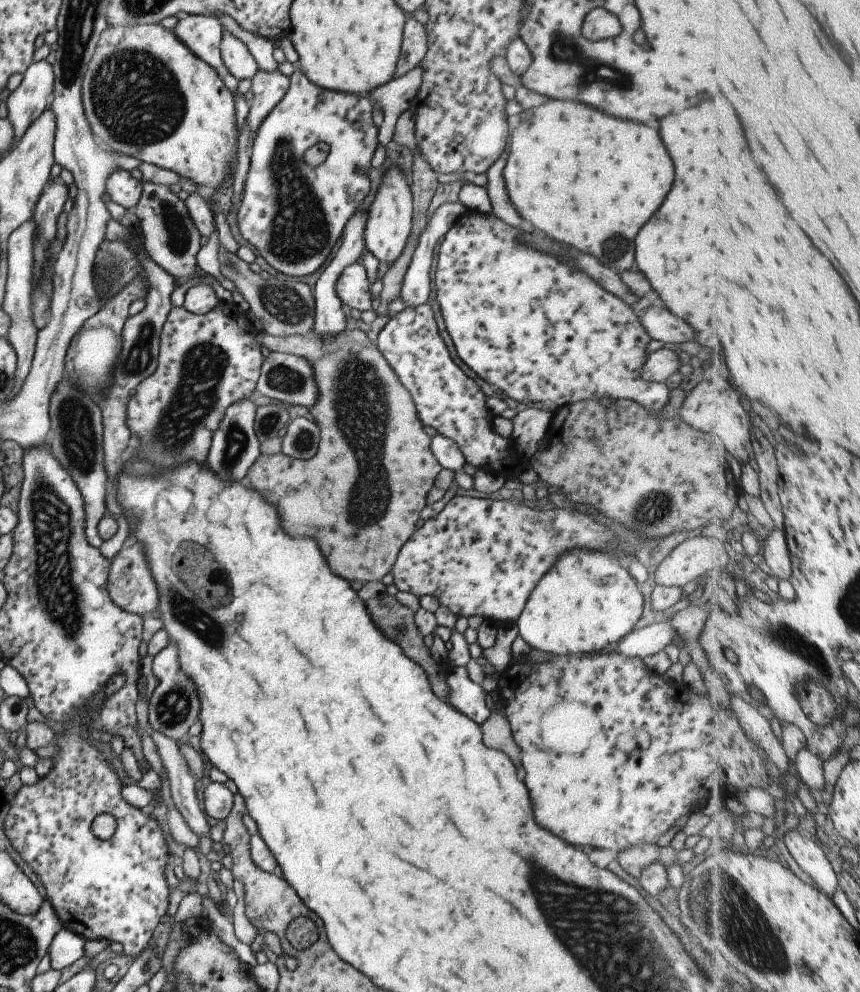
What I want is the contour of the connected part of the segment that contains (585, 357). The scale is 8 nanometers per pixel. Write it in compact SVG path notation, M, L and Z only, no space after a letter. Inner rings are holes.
M469 210L460 216L460 219L445 234L438 252L438 258L436 258L434 280L436 282L437 300L445 320L446 330L452 338L460 360L474 370L485 382L495 385L503 394L523 404L554 403L557 408L562 408L566 404L594 398L596 400L630 400L630 402L644 407L648 413L654 416L661 416L664 412L666 417L668 415L670 388L664 382L646 382L642 378L642 366L650 356L647 353L647 344L651 338L648 332L644 330L639 315L635 313L636 310L628 306L624 300L620 300L615 294L604 290L590 276L580 272L580 268L576 268L576 264L572 264L572 260L566 260L564 256L552 256L548 252L540 252L534 246L530 246L528 240L524 240L526 234L528 232L524 232L521 228L508 226L506 222L496 218L493 213L480 214Z

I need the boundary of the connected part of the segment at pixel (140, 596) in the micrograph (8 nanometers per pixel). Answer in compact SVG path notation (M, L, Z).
M140 542L124 544L121 550L111 558L110 576L108 576L108 592L112 602L118 608L124 608L126 612L138 615L150 615L158 608L160 592L156 586L156 580L152 578L152 572L148 568L148 560L144 556L144 548Z

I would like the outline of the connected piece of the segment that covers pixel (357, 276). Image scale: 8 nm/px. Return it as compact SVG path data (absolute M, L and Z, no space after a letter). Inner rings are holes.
M361 261L351 264L344 269L335 286L340 302L360 312L372 308L371 284L366 273L367 268Z

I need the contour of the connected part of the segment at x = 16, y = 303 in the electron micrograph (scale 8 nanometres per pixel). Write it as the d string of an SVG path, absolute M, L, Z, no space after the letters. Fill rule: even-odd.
M30 217L28 222L25 222L12 232L7 242L8 272L5 284L5 298L1 309L11 320L11 326L5 337L8 344L11 344L12 348L14 348L17 356L16 388L12 388L12 394L8 396L7 400L12 400L20 392L20 388L22 388L28 372L30 372L35 353L37 328L34 320L32 320L31 310L32 278L34 278L34 236L36 236L36 222Z

